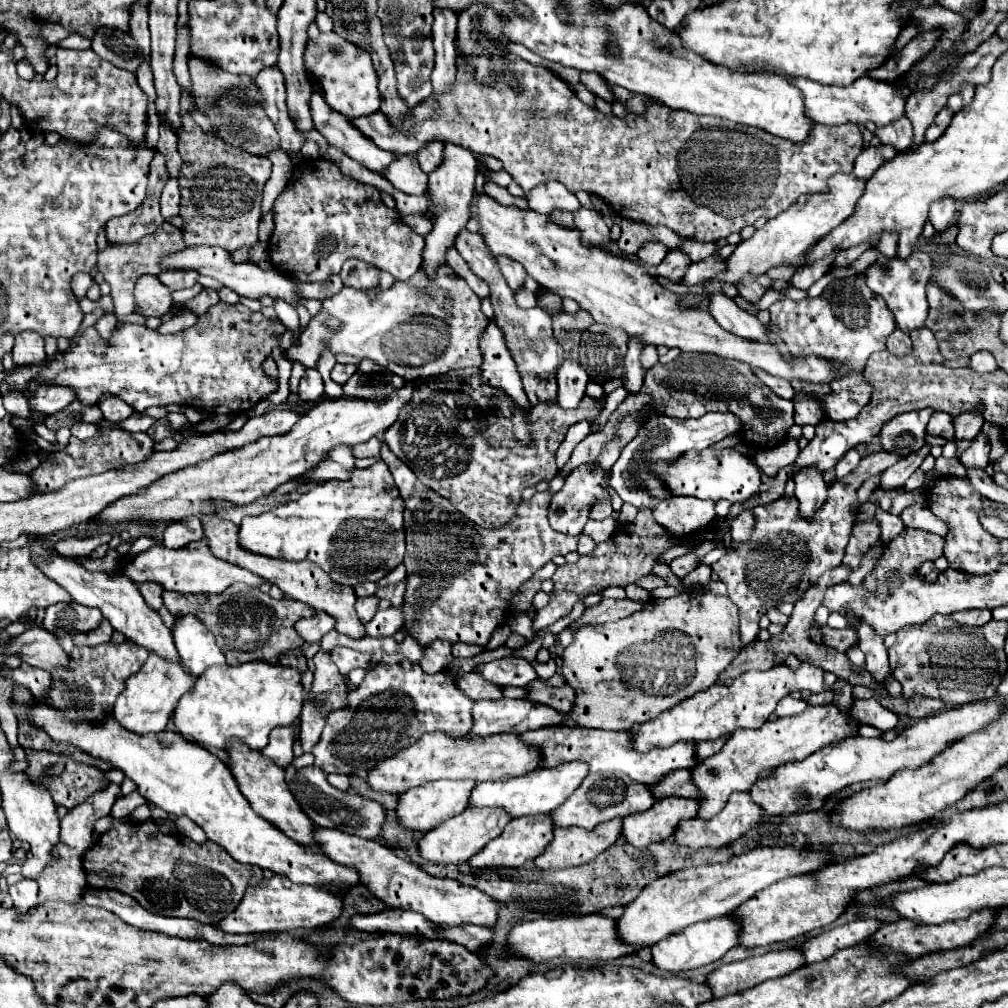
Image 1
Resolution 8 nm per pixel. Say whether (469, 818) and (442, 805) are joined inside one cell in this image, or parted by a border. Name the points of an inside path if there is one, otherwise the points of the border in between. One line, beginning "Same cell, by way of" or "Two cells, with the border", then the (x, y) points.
Two cells, with the border (423, 836), (424, 833), (435, 829), (444, 821), (459, 815), (469, 806)

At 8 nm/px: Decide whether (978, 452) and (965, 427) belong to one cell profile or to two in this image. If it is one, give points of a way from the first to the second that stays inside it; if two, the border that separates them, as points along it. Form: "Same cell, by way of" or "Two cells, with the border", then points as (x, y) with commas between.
Two cells, with the border (961, 454), (965, 450), (967, 450), (969, 444), (972, 442), (972, 439), (975, 439), (976, 435), (980, 434), (981, 432)

